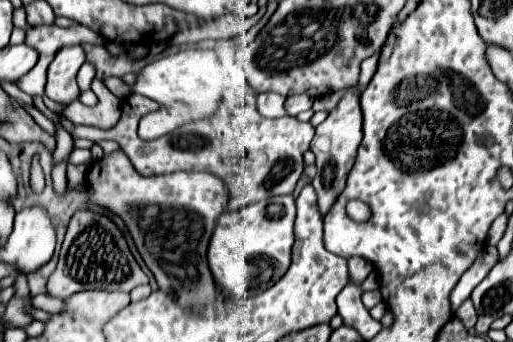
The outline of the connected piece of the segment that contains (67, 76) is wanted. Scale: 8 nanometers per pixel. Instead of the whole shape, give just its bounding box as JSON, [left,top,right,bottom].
[46,46,86,104]

